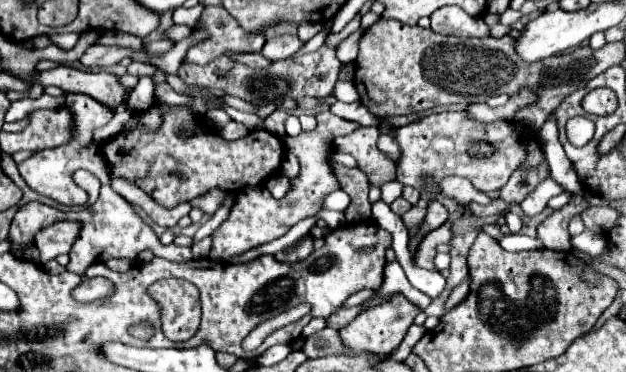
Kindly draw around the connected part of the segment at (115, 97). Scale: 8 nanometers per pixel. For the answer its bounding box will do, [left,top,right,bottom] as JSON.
[36,65,126,107]

